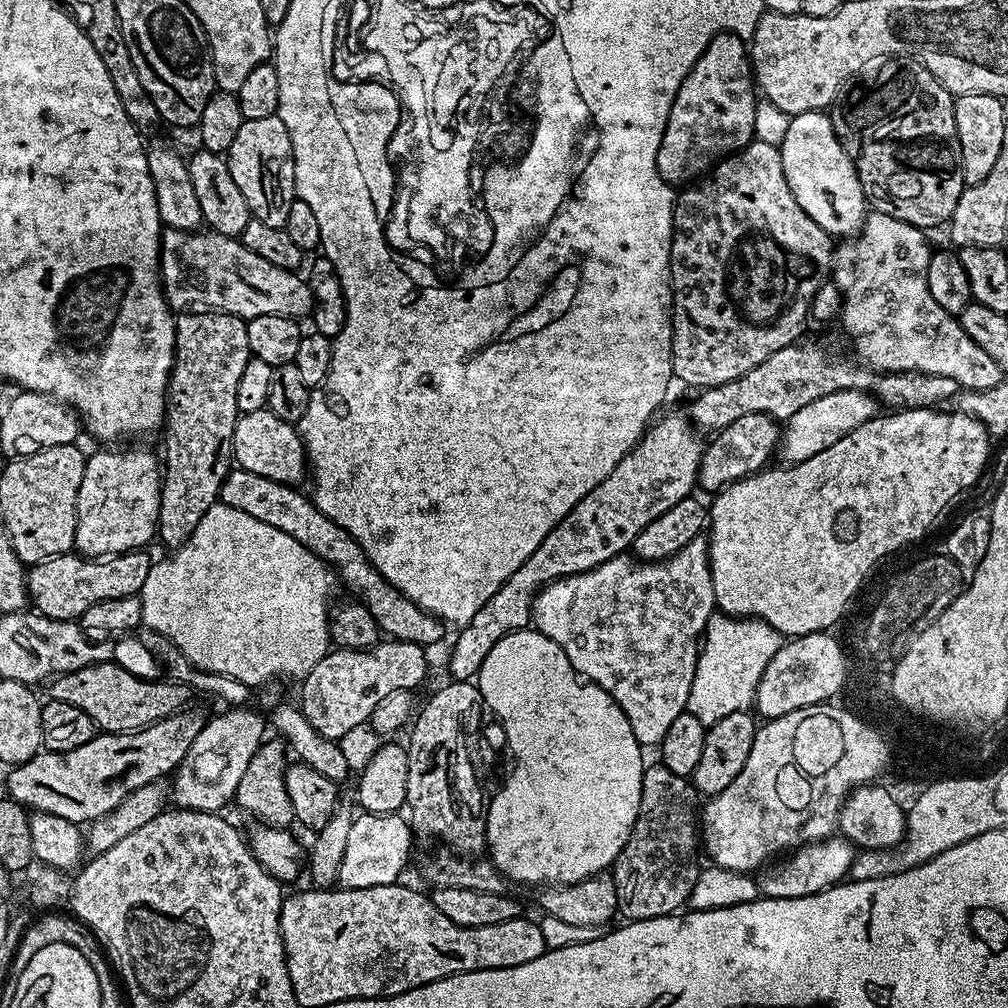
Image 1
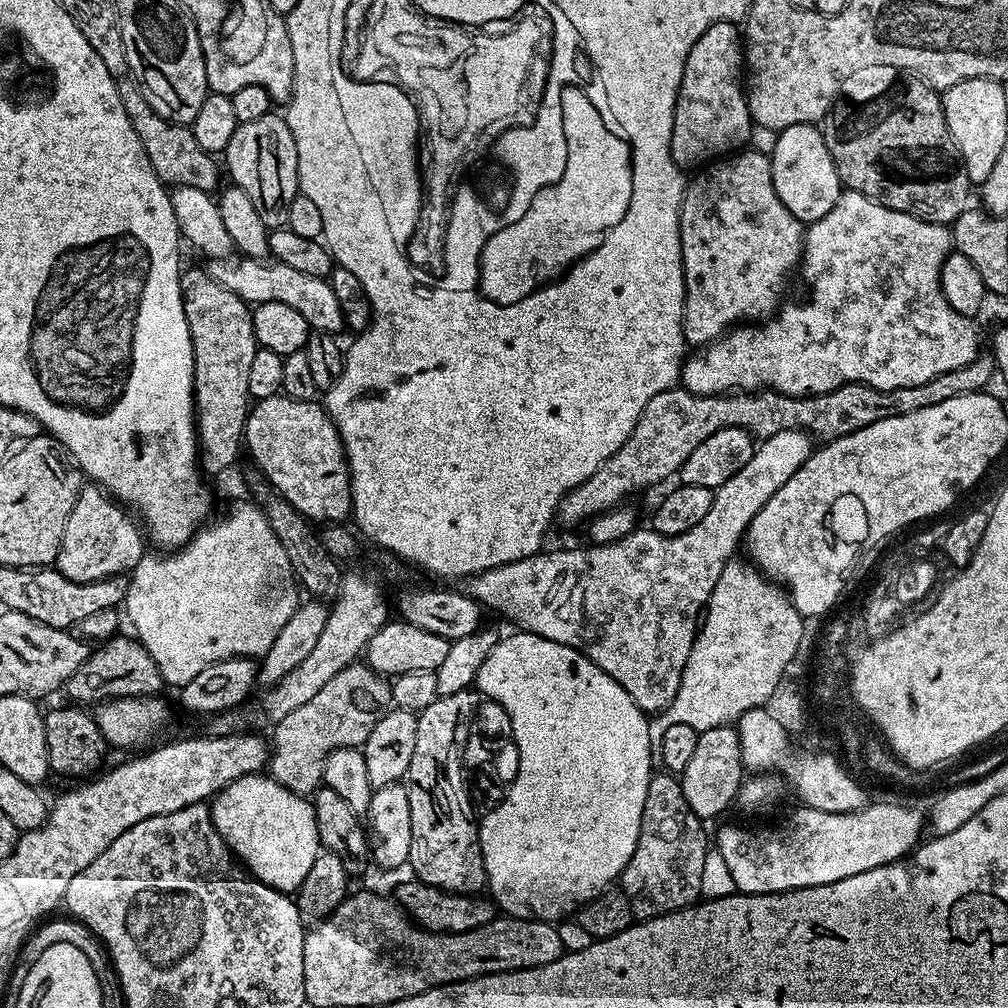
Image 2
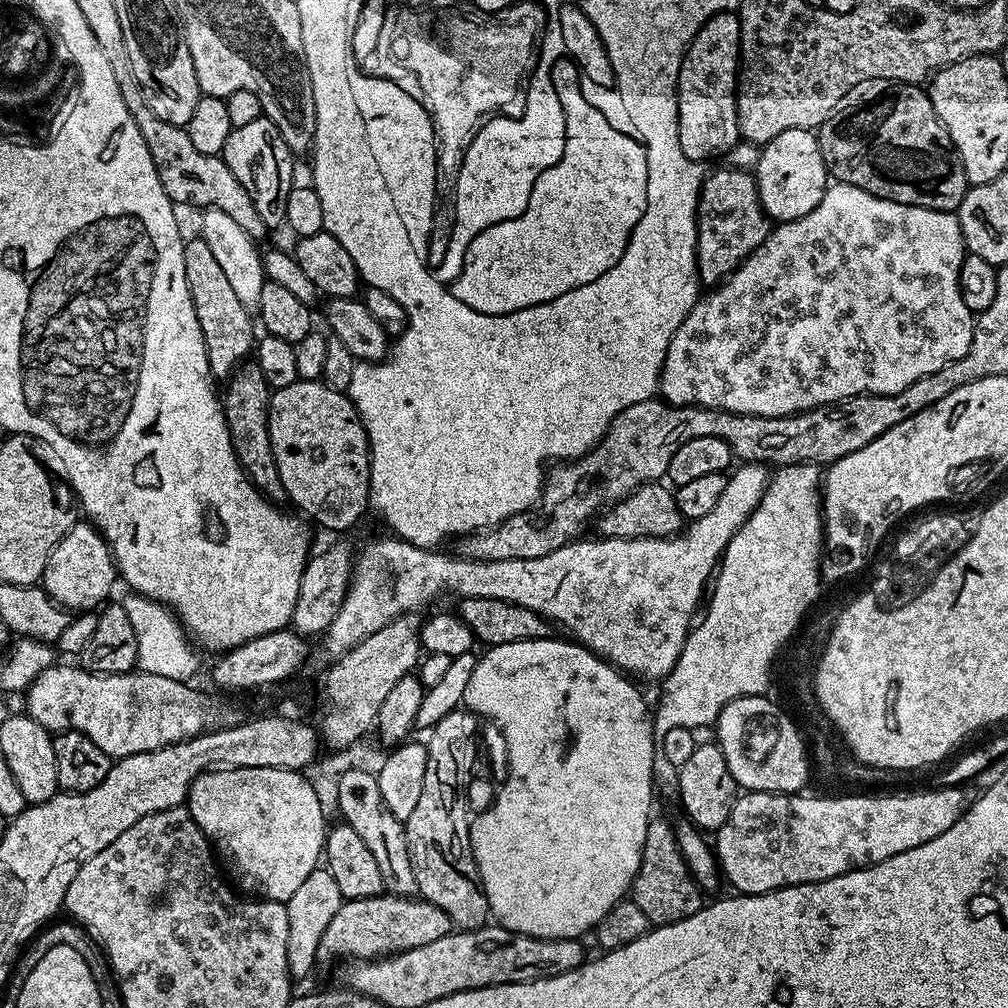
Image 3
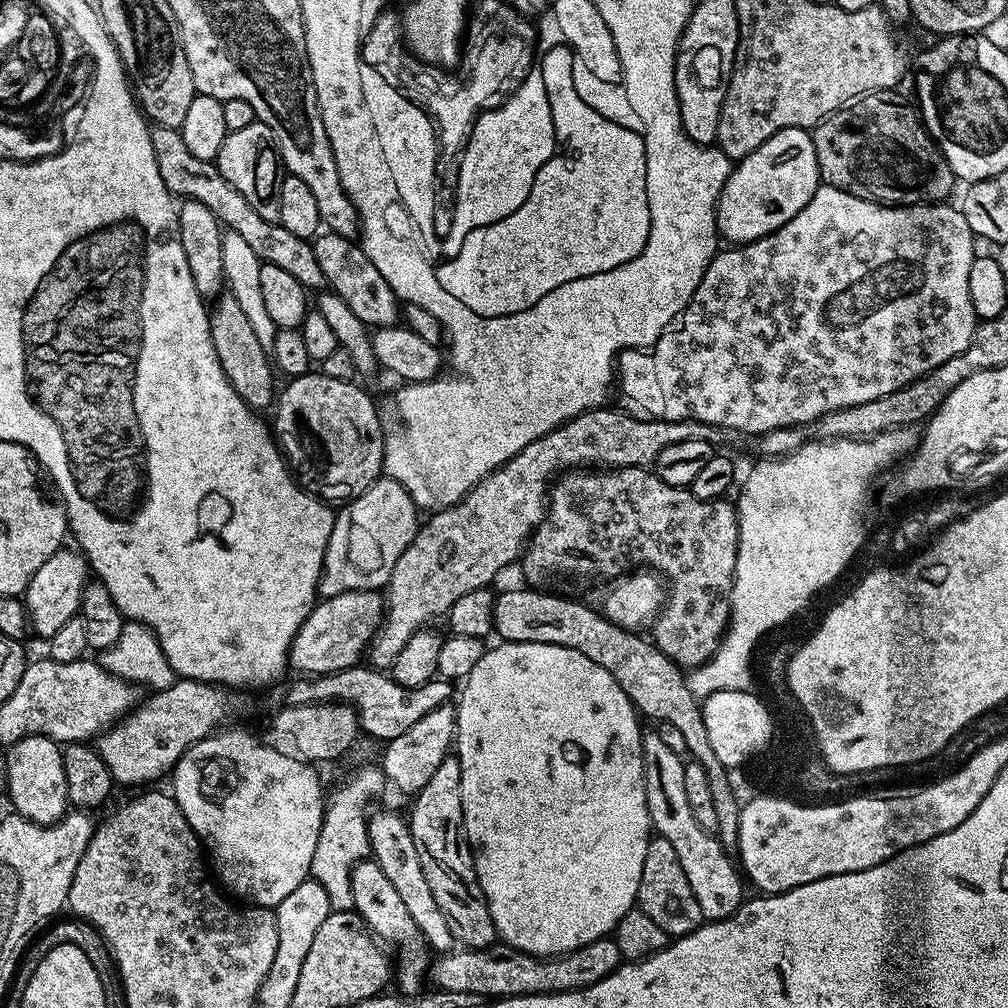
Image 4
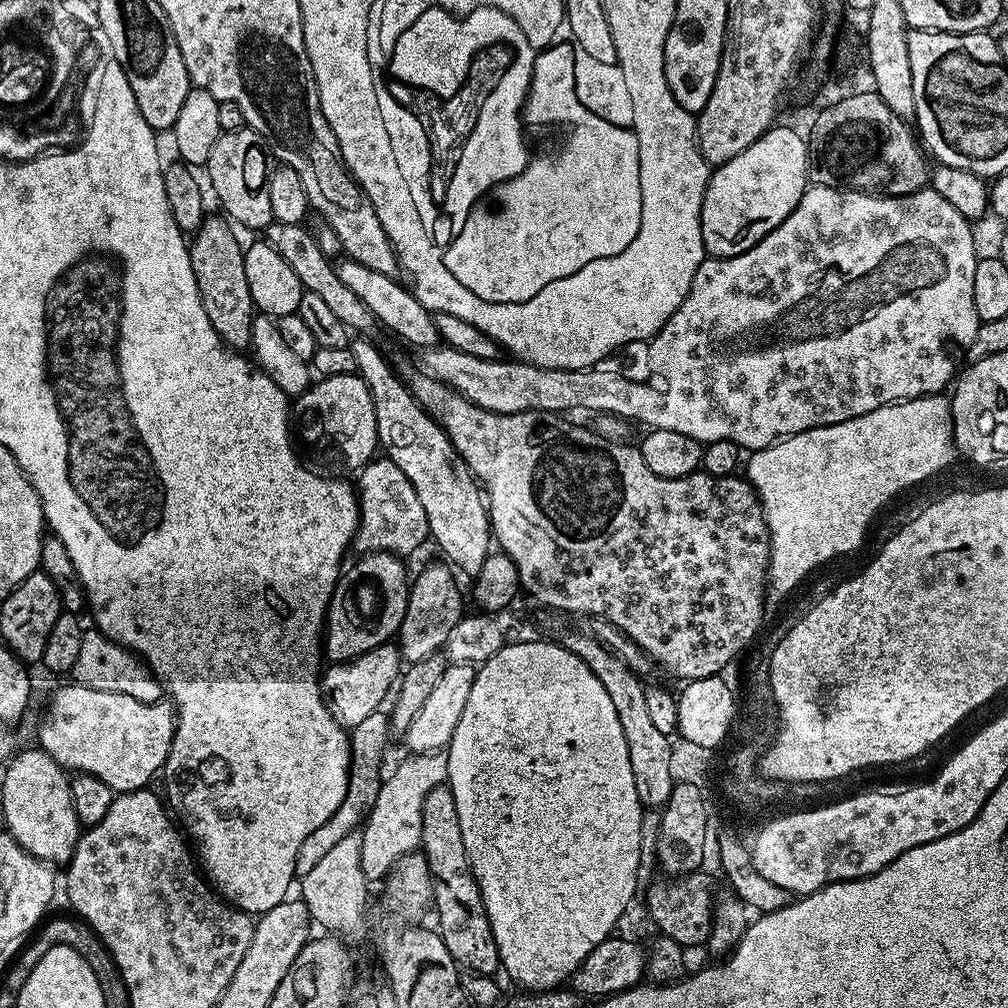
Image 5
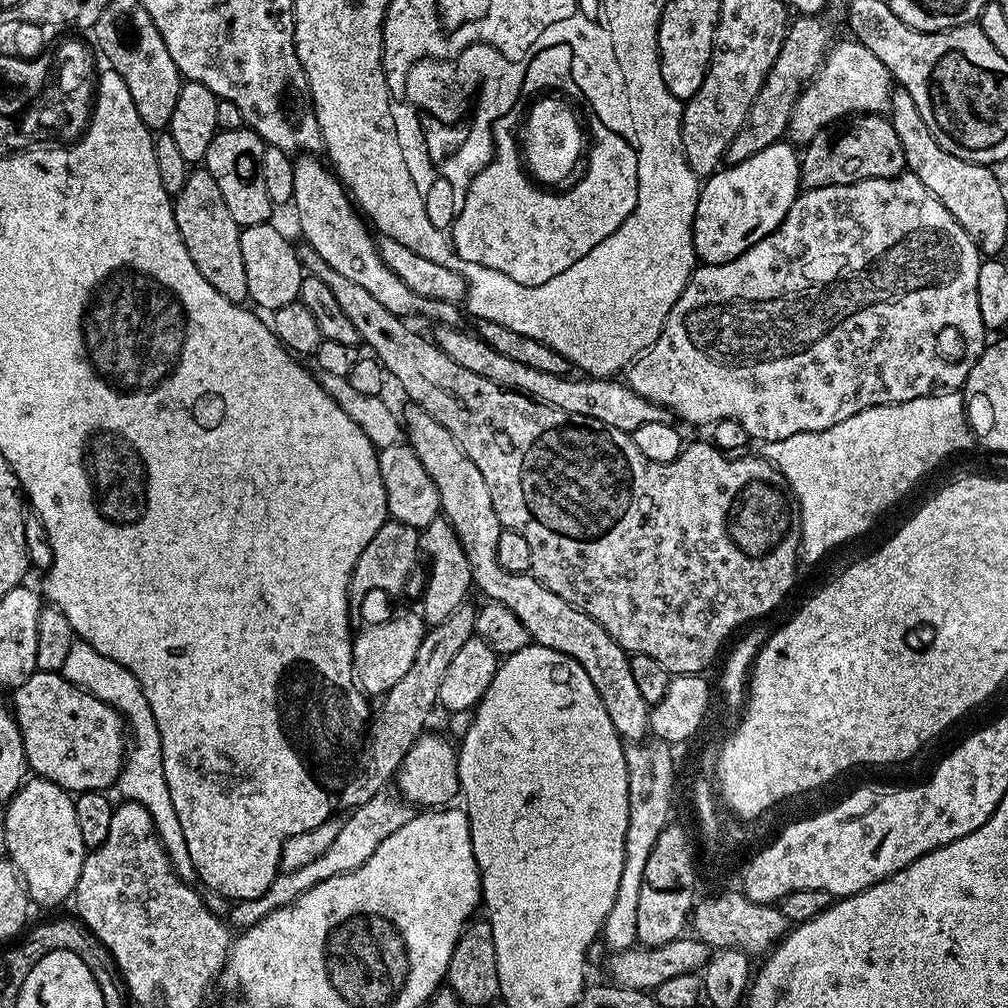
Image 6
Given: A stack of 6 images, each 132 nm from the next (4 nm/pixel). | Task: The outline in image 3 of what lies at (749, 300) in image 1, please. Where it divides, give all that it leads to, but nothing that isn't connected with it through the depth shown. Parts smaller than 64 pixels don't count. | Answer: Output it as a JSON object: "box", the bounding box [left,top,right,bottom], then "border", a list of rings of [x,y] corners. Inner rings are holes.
{"box":[696,168,770,286],"border":[[[720,168],[705,175],[696,207],[696,271],[705,285],[715,286],[725,280],[762,244],[769,231],[770,217],[760,205],[756,178],[751,171]]]}

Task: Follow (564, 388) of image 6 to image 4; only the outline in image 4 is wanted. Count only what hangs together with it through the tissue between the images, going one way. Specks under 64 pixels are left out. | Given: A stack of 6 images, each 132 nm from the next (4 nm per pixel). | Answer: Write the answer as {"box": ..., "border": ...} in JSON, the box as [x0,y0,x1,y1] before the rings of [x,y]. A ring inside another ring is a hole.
{"box":[312,231,401,329],"border":[[[325,231],[312,240],[312,249],[314,258],[318,258],[318,267],[324,275],[325,285],[336,292],[338,298],[342,298],[342,302],[346,302],[346,306],[350,306],[350,310],[354,310],[357,318],[362,318],[369,329],[394,328],[401,323],[400,297],[394,294],[394,290],[390,290],[390,282],[382,278],[378,266],[366,258],[364,249],[355,239]]]}

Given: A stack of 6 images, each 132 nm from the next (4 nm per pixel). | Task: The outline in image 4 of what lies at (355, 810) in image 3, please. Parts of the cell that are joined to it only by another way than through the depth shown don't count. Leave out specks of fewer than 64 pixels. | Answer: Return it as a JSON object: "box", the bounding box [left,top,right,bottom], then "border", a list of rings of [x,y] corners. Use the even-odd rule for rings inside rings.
{"box":[367,810,457,954],"border":[[[378,810],[375,813],[373,811],[368,816],[367,834],[373,859],[385,871],[386,878],[401,895],[406,911],[410,918],[414,918],[414,926],[418,926],[418,930],[424,936],[425,945],[436,954],[453,951],[457,947],[456,939],[454,934],[450,934],[450,926],[446,926],[442,910],[438,910],[438,901],[430,891],[430,882],[426,882],[426,874],[422,874],[422,862],[418,862],[418,850],[414,850],[414,838],[407,821],[388,810]]]}

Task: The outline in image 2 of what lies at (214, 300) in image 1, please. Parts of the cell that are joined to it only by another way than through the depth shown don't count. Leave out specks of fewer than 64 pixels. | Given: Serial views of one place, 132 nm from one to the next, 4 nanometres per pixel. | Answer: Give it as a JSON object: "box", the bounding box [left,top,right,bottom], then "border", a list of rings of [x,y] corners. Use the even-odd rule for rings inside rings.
{"box":[210,258,345,334],"border":[[[240,258],[237,261],[237,264],[228,264],[232,262],[213,263],[210,271],[218,283],[226,286],[226,290],[234,290],[234,294],[238,294],[238,298],[242,298],[250,306],[255,306],[262,302],[282,302],[285,306],[298,310],[298,314],[302,314],[302,318],[306,318],[309,329],[336,334],[339,333],[338,330],[340,327],[342,329],[345,327],[344,311],[338,302],[338,298],[334,298],[334,290],[329,286],[325,277],[319,276],[318,278],[314,278],[311,274],[302,274],[290,266],[269,262],[267,259],[250,260]]]}

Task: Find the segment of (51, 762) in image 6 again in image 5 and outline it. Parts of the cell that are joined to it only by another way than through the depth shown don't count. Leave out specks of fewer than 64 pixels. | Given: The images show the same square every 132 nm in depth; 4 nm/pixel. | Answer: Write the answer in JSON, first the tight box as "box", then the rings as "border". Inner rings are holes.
{"box":[39,683,176,793],"border":[[[67,683],[48,700],[48,709],[40,720],[39,748],[69,773],[85,772],[102,778],[113,793],[148,788],[170,754],[176,729],[172,701],[161,698],[147,704],[130,698],[130,694],[90,690],[90,686]]]}

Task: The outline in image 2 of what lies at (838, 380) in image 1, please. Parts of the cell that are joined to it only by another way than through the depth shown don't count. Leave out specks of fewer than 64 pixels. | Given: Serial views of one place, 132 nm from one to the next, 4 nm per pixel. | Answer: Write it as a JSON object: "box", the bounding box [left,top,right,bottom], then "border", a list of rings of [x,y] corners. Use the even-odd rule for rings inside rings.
{"box":[558,354,997,525],"border":[[[980,354],[966,366],[938,374],[930,382],[918,386],[902,386],[898,390],[878,390],[865,384],[844,384],[838,390],[821,396],[781,396],[778,392],[761,390],[747,394],[722,396],[695,396],[683,388],[667,388],[662,394],[654,394],[642,410],[630,438],[594,470],[594,474],[582,486],[570,490],[558,509],[559,523],[587,525],[596,516],[611,508],[621,507],[627,496],[636,496],[663,480],[679,473],[690,454],[710,434],[727,428],[741,428],[753,436],[765,440],[782,430],[800,430],[820,442],[837,440],[854,430],[862,430],[882,418],[894,418],[898,414],[914,414],[925,406],[938,406],[946,398],[958,398],[958,394],[983,392],[989,387],[992,376],[997,375],[996,363],[991,355]]]}

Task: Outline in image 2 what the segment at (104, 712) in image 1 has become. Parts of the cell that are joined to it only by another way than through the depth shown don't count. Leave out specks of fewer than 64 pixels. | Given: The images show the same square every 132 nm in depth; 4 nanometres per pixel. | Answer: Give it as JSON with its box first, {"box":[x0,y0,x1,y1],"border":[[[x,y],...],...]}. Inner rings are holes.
{"box":[66,634,165,706],"border":[[[117,634],[99,646],[93,647],[88,657],[75,670],[66,683],[69,701],[80,706],[95,706],[105,700],[117,700],[127,696],[155,696],[165,687],[158,666],[154,666],[154,658],[131,635]]]}

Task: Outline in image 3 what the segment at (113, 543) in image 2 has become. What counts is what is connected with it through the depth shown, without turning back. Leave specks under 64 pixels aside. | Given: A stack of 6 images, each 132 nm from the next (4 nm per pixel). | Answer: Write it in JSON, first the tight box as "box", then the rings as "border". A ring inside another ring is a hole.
{"box":[42,522,118,614],"border":[[[88,522],[73,524],[60,539],[56,549],[48,556],[42,577],[42,587],[48,597],[72,614],[99,609],[111,597],[108,595],[115,584],[118,584],[116,561],[112,559],[112,552],[103,536]]]}

